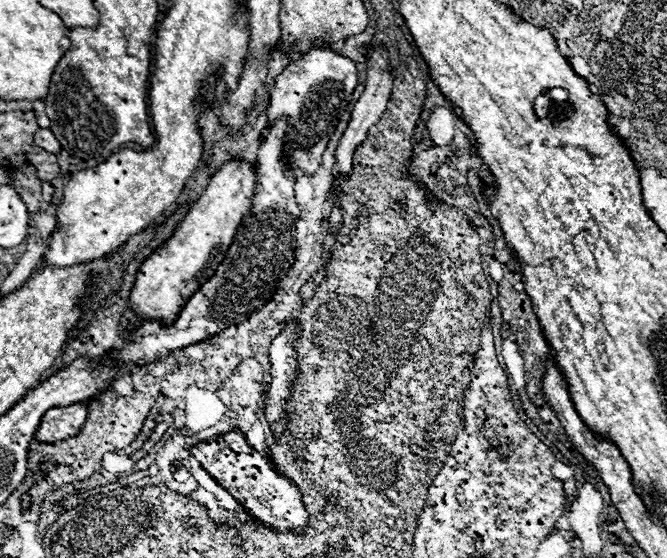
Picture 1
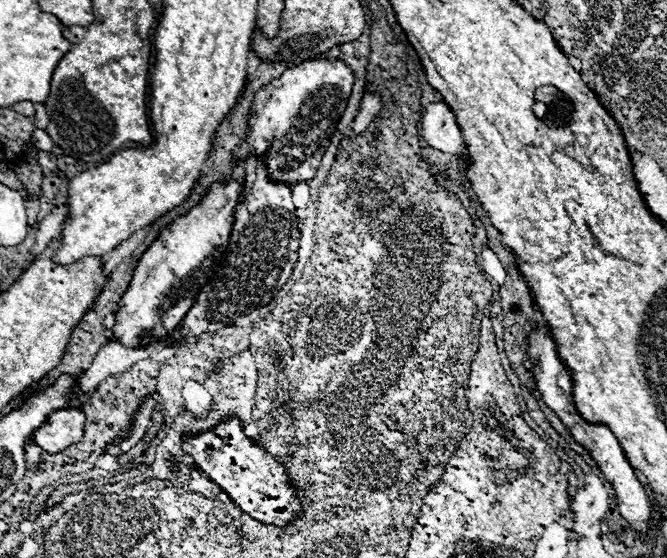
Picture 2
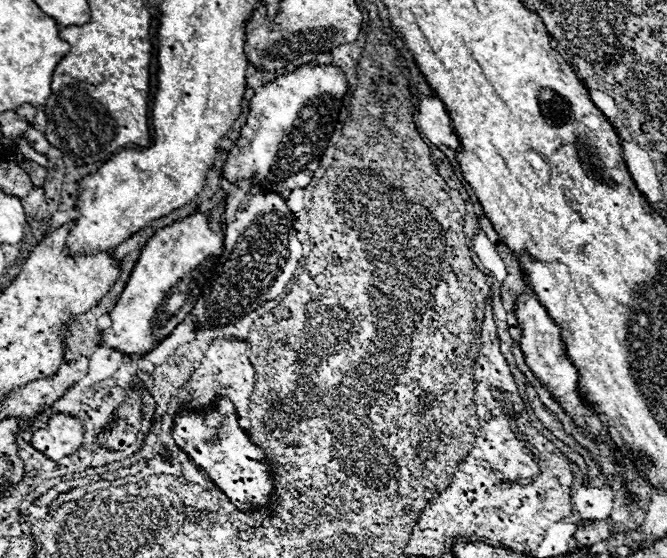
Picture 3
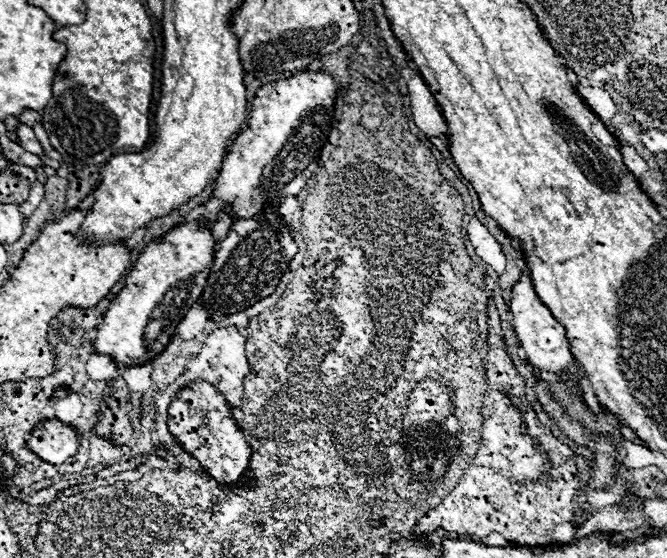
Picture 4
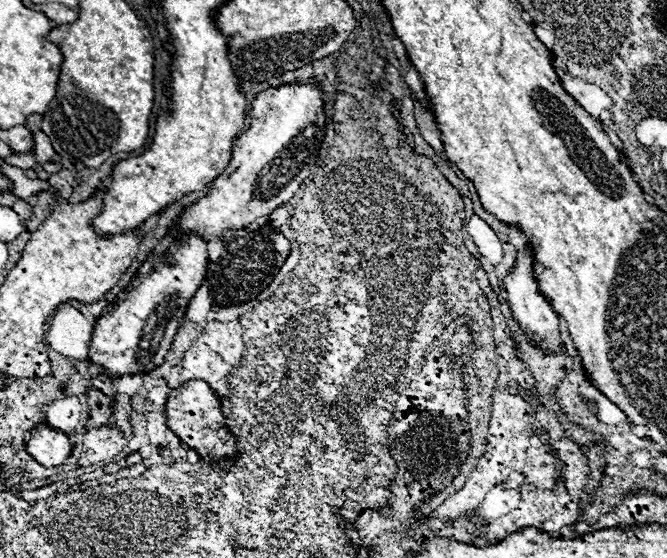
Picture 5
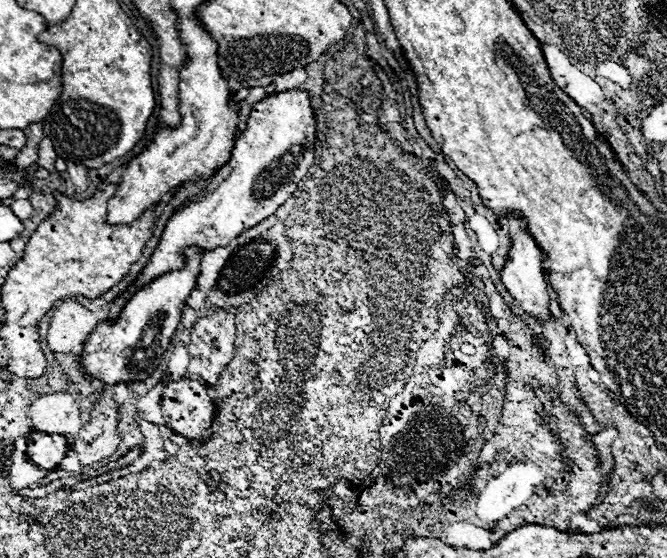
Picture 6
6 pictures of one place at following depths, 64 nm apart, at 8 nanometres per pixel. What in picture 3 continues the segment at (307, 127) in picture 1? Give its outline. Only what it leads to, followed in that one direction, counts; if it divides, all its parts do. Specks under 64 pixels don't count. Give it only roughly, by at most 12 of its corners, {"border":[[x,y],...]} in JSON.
{"border":[[306,64],[258,88],[232,184],[308,186],[346,76]]}

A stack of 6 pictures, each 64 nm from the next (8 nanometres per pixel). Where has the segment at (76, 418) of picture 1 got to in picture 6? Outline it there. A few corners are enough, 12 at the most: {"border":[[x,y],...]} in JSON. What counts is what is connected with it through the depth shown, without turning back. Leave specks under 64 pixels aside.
{"border":[[32,430],[26,456],[40,468],[56,468],[66,456],[62,434]]}

